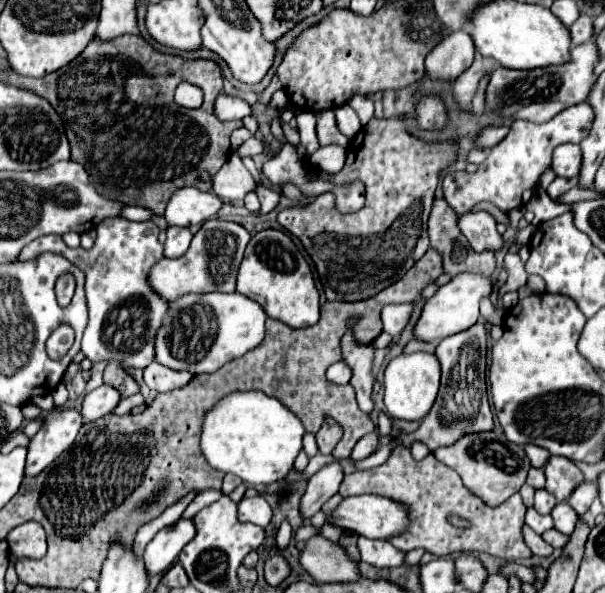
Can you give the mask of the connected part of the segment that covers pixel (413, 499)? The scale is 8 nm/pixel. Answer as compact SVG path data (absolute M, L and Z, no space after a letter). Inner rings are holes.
M396 447L384 465L344 475L340 495L350 497L362 493L382 495L408 507L408 531L404 531L404 535L394 535L392 539L388 539L394 547L402 551L424 547L428 553L438 557L462 551L484 551L508 561L532 557L532 551L528 549L522 537L526 513L522 497L516 493L510 499L506 499L500 507L490 509L462 485L462 479L456 471L440 463L432 453L422 461L414 461L410 451L406 451L404 447ZM450 513L468 519L472 527L458 529L450 525L446 519Z

